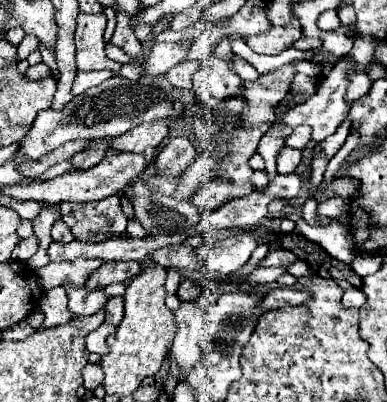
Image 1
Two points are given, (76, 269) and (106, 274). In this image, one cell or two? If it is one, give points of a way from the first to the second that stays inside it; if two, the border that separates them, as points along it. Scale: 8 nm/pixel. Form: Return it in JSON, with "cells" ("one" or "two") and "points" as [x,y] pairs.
{"cells":"two","points":[[84,286],[84,284],[87,282],[87,279],[103,263]]}

